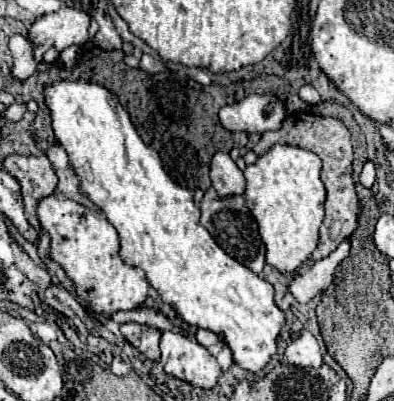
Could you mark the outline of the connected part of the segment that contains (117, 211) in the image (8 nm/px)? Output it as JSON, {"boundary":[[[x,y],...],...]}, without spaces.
{"boundary":[[[79,80],[47,86],[45,102],[51,110],[55,138],[59,146],[67,150],[71,166],[81,178],[81,190],[103,210],[119,232],[121,260],[129,266],[139,266],[147,274],[149,284],[159,292],[161,300],[169,304],[183,322],[221,336],[221,342],[229,346],[233,354],[233,362],[243,370],[259,374],[275,358],[277,338],[285,324],[285,312],[273,300],[273,286],[231,258],[199,224],[199,208],[193,204],[193,192],[177,186],[167,176],[159,154],[141,140],[117,96],[99,84]]]}

